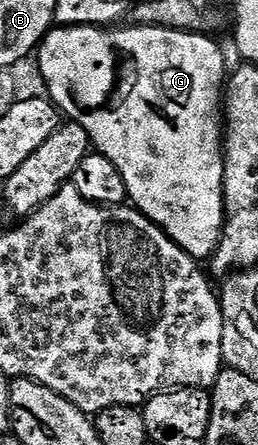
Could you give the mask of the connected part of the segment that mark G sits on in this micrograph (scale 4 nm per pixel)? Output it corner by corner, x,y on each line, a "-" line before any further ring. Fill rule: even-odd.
139,25
117,26
115,29
105,29
102,27
69,27
66,35
68,39
64,39
60,43
60,51
56,51
52,55
52,59
56,63
44,63
40,67
40,75
48,82
47,98
51,99
61,112
69,120
75,121
82,125
82,129
86,129
91,146
95,148
101,155
105,155
110,162
118,169
118,173
122,173
122,181
126,181
126,189
128,190
128,199
134,204
137,211
141,211
147,219
157,223
161,229
166,232
171,239
183,249
187,255
192,256
197,261
204,261
215,252
216,246
219,245
224,234
224,152
222,150
222,88
226,83
226,71
224,75
224,55
220,52
220,47
215,43
215,38
209,37
204,33
193,33
190,31
171,31
168,27
141,27

